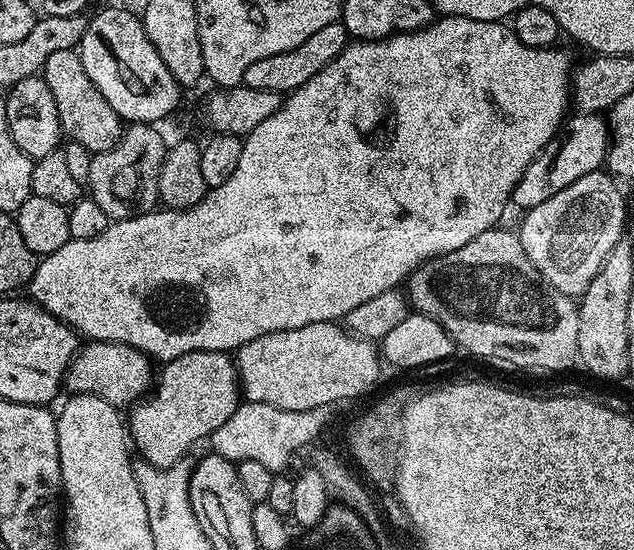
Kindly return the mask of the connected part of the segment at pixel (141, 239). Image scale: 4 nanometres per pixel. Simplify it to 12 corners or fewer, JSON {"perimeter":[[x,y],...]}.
{"perimeter":[[354,40],[228,182],[39,259],[154,362],[341,321],[495,227],[562,46]]}

